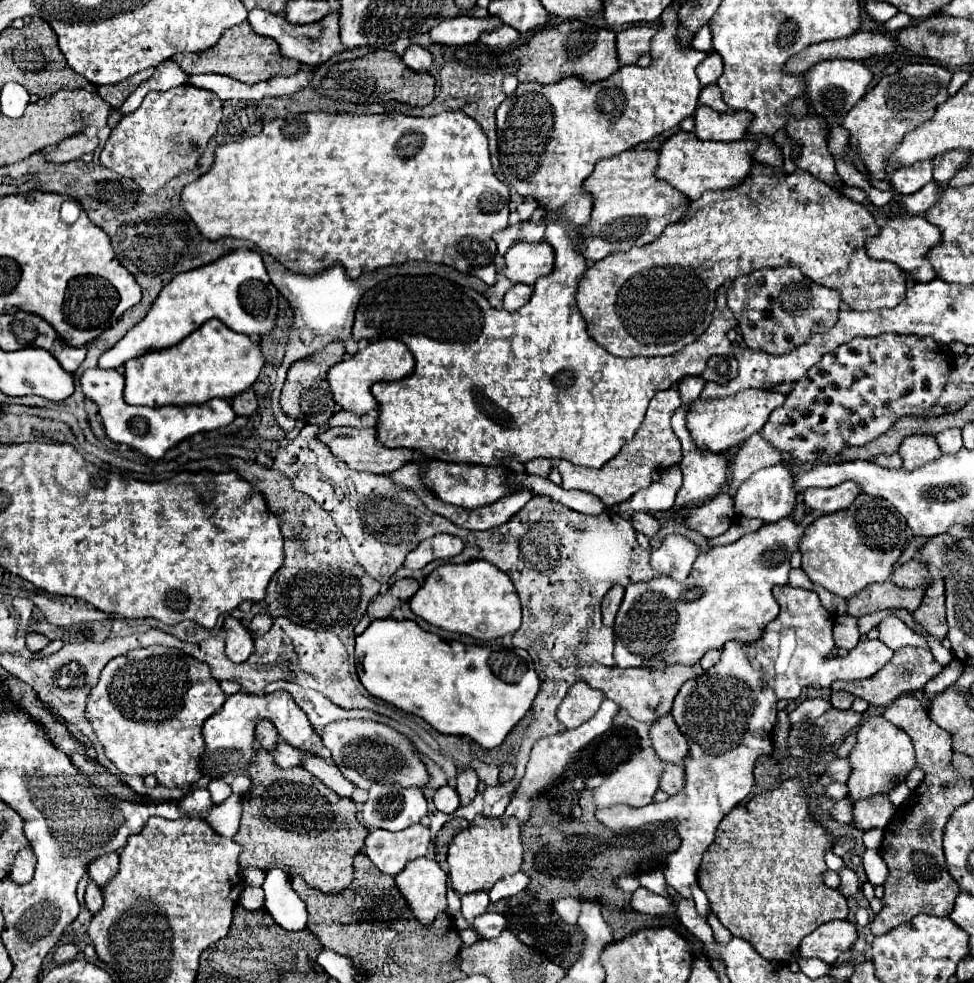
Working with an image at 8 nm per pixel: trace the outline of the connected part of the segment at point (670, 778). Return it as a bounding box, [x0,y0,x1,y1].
[660,761,684,795]

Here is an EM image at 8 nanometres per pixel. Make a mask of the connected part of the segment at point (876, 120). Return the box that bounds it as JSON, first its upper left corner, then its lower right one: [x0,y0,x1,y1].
[842,63,952,179]

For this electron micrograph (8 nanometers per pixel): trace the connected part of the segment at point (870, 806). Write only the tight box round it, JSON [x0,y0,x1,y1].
[852,795,894,829]

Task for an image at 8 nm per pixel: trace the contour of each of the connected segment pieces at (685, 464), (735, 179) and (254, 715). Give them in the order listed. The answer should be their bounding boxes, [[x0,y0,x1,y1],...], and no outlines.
[[672,405,728,505],[656,131,758,199],[200,691,330,779]]

